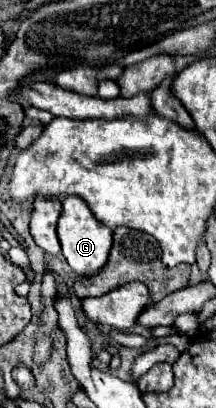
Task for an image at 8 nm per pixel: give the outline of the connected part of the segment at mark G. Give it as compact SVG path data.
M64 196L58 218L58 238L62 244L62 254L76 274L96 274L96 270L100 270L108 258L108 250L112 246L112 228L100 224L84 200L78 196Z

